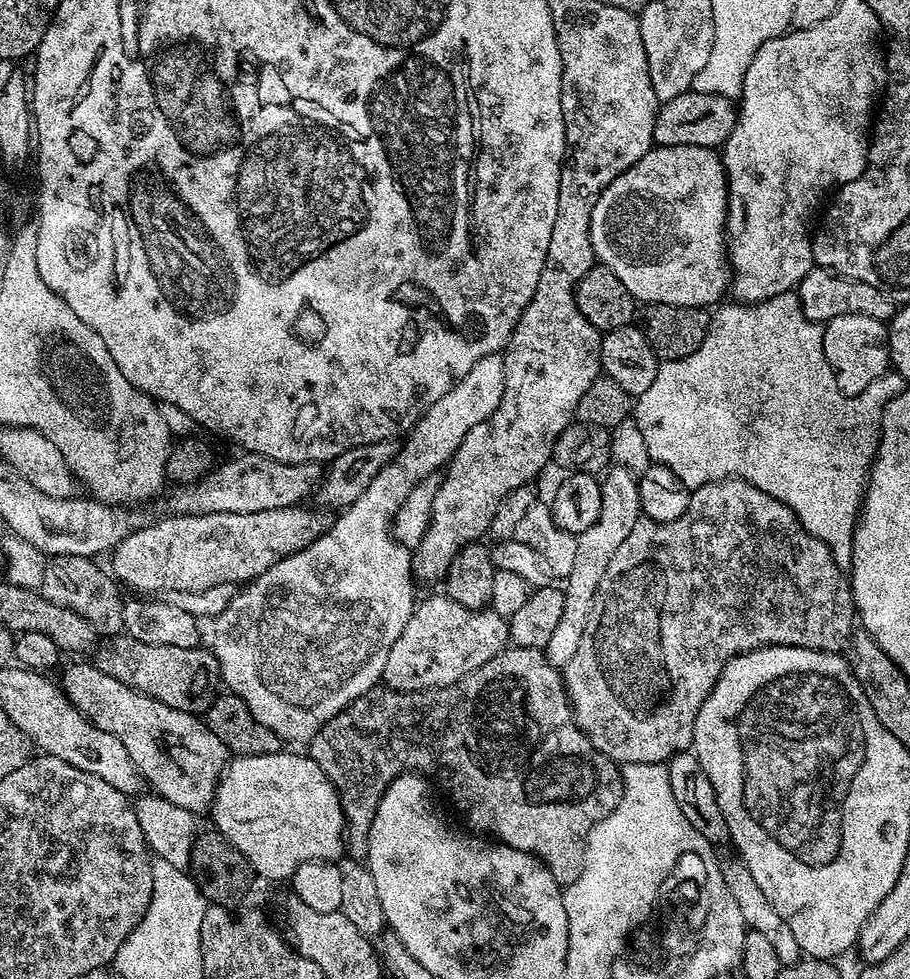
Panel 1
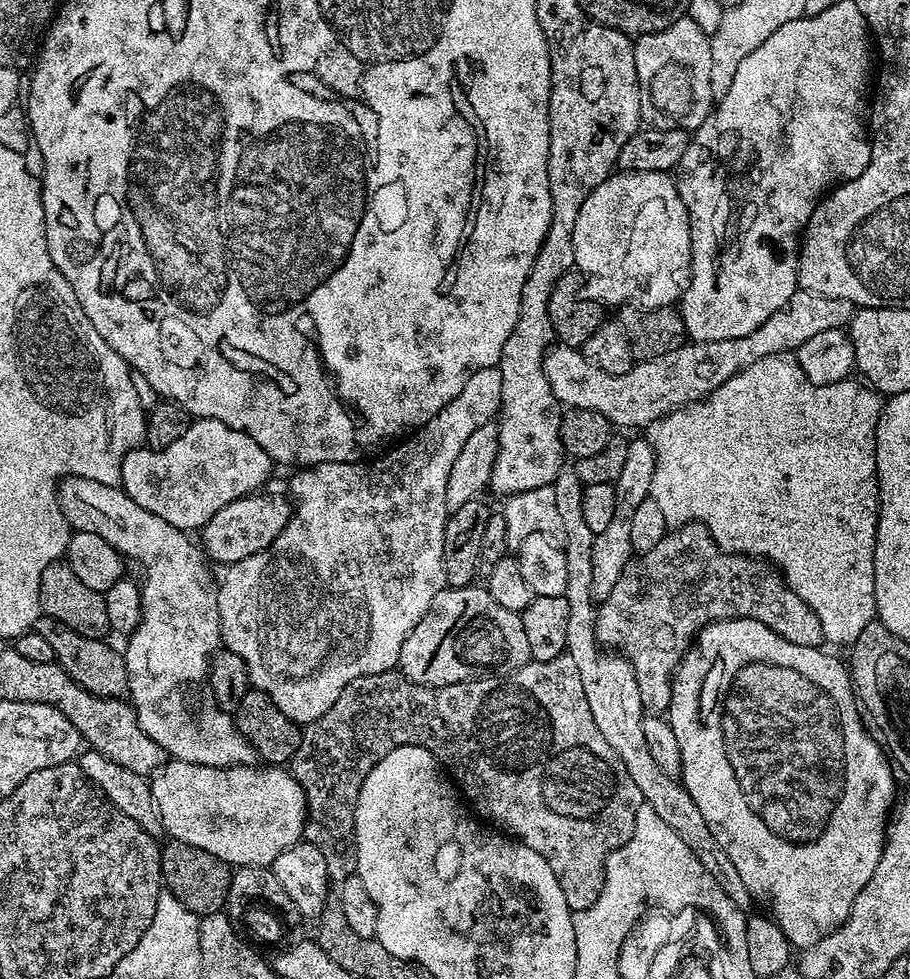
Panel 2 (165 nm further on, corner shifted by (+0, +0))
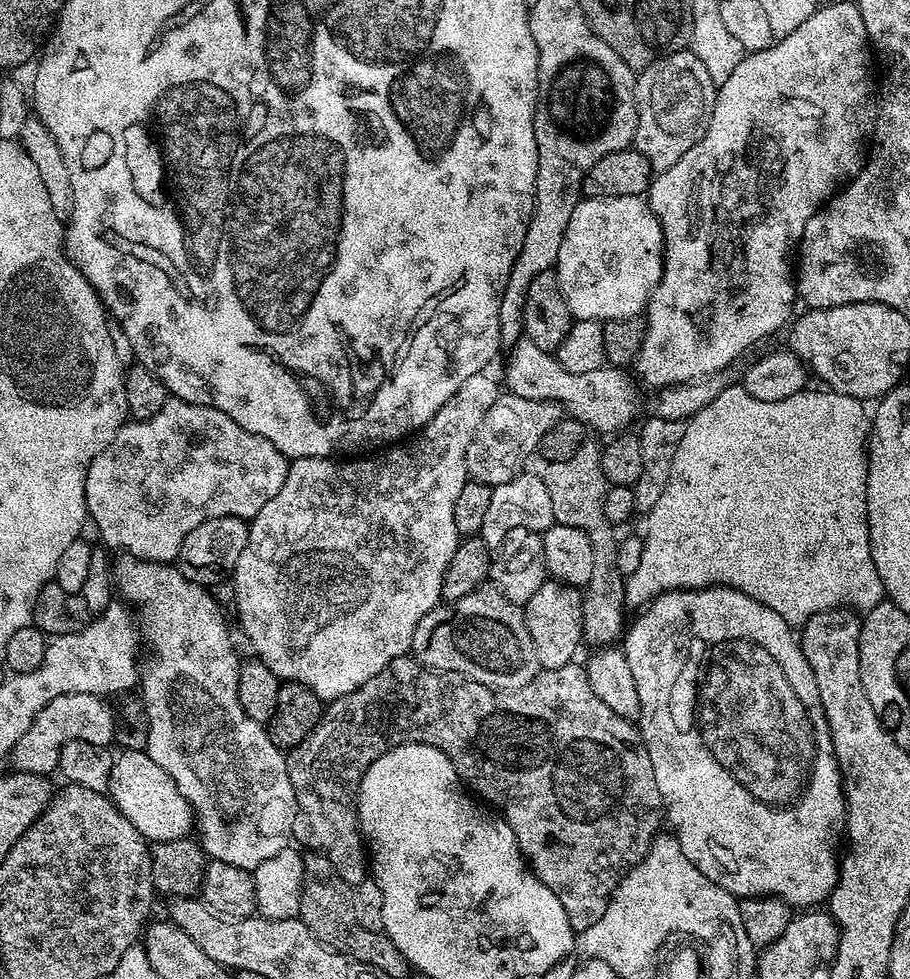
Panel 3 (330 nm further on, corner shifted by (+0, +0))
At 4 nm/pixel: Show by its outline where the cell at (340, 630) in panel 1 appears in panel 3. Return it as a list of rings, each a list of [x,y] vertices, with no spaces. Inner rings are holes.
[[[482,371],[474,374],[474,378],[466,378],[466,382],[462,382],[462,386],[458,386],[455,394],[448,399],[446,406],[442,406],[442,410],[438,410],[438,414],[434,414],[434,418],[430,418],[424,428],[399,446],[365,455],[368,456],[365,460],[319,456],[289,463],[282,490],[278,490],[278,494],[274,494],[274,498],[270,498],[270,502],[266,502],[266,506],[262,506],[262,510],[258,510],[258,514],[252,517],[248,526],[246,550],[242,550],[242,558],[238,558],[236,569],[230,577],[232,596],[236,599],[236,612],[240,615],[240,628],[244,631],[249,646],[256,651],[253,653],[266,666],[270,666],[270,670],[274,670],[279,680],[298,682],[314,690],[321,702],[331,702],[358,690],[362,682],[374,678],[378,670],[390,666],[394,658],[405,655],[411,649],[418,622],[422,622],[422,618],[441,603],[442,578],[462,539],[460,531],[454,526],[454,502],[458,502],[462,486],[470,483],[466,470],[466,449],[470,446],[470,438],[474,438],[474,430],[478,430],[482,423],[486,410],[494,406],[494,402],[502,395],[501,385],[499,388],[495,378],[488,375],[487,371]]]

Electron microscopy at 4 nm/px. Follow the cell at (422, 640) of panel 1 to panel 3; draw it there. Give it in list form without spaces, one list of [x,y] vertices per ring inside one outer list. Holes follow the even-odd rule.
[[[495,586],[475,588],[470,594],[466,594],[466,598],[453,600],[447,606],[432,608],[430,614],[426,614],[422,622],[418,622],[410,652],[419,664],[432,668],[435,672],[456,672],[459,676],[468,676],[474,682],[497,690],[526,686],[542,670],[538,653],[534,650],[534,642],[530,638],[530,630],[526,630],[523,611],[511,604]]]

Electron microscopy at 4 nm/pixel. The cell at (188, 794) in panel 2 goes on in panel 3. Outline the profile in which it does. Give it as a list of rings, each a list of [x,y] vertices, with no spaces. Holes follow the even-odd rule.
[[[121,751],[112,762],[112,773],[108,779],[107,795],[118,806],[122,814],[134,825],[134,830],[149,842],[185,839],[193,831],[192,807],[182,798],[174,778],[148,756],[147,751]]]

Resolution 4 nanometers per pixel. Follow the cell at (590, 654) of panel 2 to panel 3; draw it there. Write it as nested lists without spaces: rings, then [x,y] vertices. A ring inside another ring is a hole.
[[[586,442],[576,453],[565,460],[553,460],[542,472],[546,490],[550,490],[550,503],[554,505],[554,518],[562,526],[574,526],[590,538],[594,552],[594,572],[590,582],[584,585],[584,638],[592,646],[612,646],[626,631],[626,605],[624,602],[625,577],[616,568],[616,545],[614,525],[606,518],[604,503],[610,487],[606,474],[602,474],[602,448],[598,443]]]

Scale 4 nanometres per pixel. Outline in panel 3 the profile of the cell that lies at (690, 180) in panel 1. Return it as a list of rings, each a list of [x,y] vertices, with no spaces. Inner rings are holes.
[[[588,196],[574,206],[562,246],[558,249],[555,274],[562,298],[576,320],[617,320],[639,317],[648,307],[652,291],[660,285],[664,269],[664,235],[644,196]]]

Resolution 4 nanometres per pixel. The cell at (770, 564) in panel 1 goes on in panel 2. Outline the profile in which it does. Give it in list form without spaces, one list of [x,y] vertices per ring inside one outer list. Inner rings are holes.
[[[683,524],[681,528],[665,534],[662,542],[658,542],[658,546],[654,546],[654,550],[639,553],[639,555],[630,561],[626,566],[626,570],[622,570],[622,574],[618,578],[618,583],[614,585],[614,590],[610,590],[610,594],[605,600],[599,601],[596,612],[596,638],[605,649],[619,650],[625,656],[630,662],[630,666],[634,668],[638,690],[642,694],[642,702],[645,709],[649,713],[660,714],[667,709],[670,698],[672,697],[672,676],[676,672],[676,667],[680,665],[681,660],[683,660],[689,648],[691,648],[692,641],[700,635],[700,631],[707,624],[714,623],[715,620],[753,620],[754,622],[762,622],[762,626],[770,626],[770,630],[774,630],[774,634],[786,638],[786,642],[794,642],[794,646],[820,648],[825,643],[822,626],[818,622],[814,610],[810,610],[800,598],[790,591],[788,585],[784,583],[783,576],[780,575],[779,571],[773,565],[760,558],[749,558],[720,551],[720,548],[710,534],[710,530],[705,524]]]

